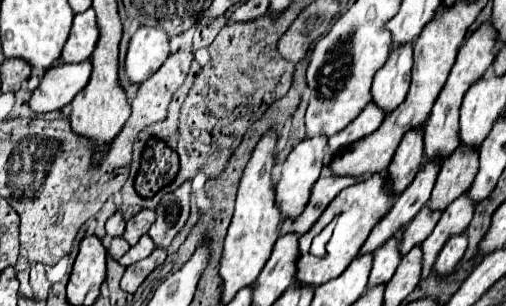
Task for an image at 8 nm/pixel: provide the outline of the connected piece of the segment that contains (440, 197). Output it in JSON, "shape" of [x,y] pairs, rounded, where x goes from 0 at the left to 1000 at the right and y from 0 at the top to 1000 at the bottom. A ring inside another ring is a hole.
{"shape":[[[907,471],[903,490],[875,523],[875,542],[868,556],[868,575],[848,654],[848,673],[856,686],[879,686],[879,673],[895,660],[895,647],[927,621],[947,549],[943,503],[947,503],[943,484]]]}

